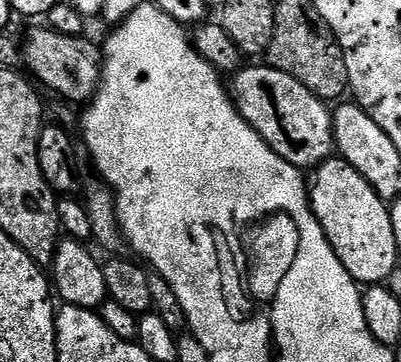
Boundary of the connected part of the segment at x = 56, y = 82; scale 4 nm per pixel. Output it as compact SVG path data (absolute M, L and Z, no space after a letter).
M48 28L31 31L25 46L23 42L23 62L29 65L28 73L42 87L45 85L47 89L62 94L67 101L88 103L101 84L103 50L98 43L96 46L87 39L88 37L85 36L80 38L63 36Z

